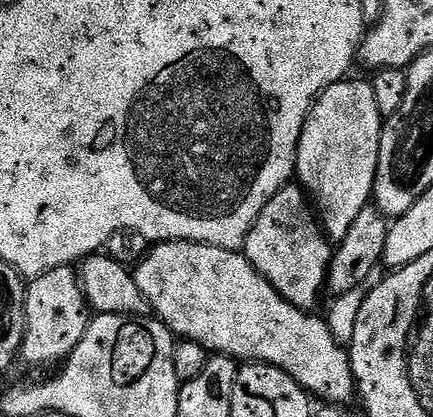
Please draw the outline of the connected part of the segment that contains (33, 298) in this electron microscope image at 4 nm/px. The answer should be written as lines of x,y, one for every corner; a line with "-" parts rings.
73,267
57,268
29,281
26,284
26,333
22,339
21,363
31,364
34,368
42,368
45,364
56,363
57,365
65,361
66,357
76,350
80,338
84,338
91,319
90,303
87,302
86,295
82,293
82,281

